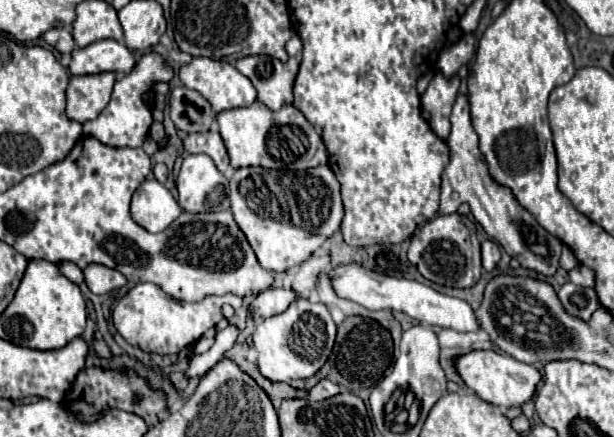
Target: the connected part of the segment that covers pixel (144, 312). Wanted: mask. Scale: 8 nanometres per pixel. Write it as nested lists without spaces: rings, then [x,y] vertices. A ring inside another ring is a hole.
[[[137,283],[113,309],[113,325],[129,345],[147,353],[173,355],[199,341],[209,327],[223,319],[221,301],[223,297],[205,297],[199,303],[185,303],[169,297],[155,283]]]

